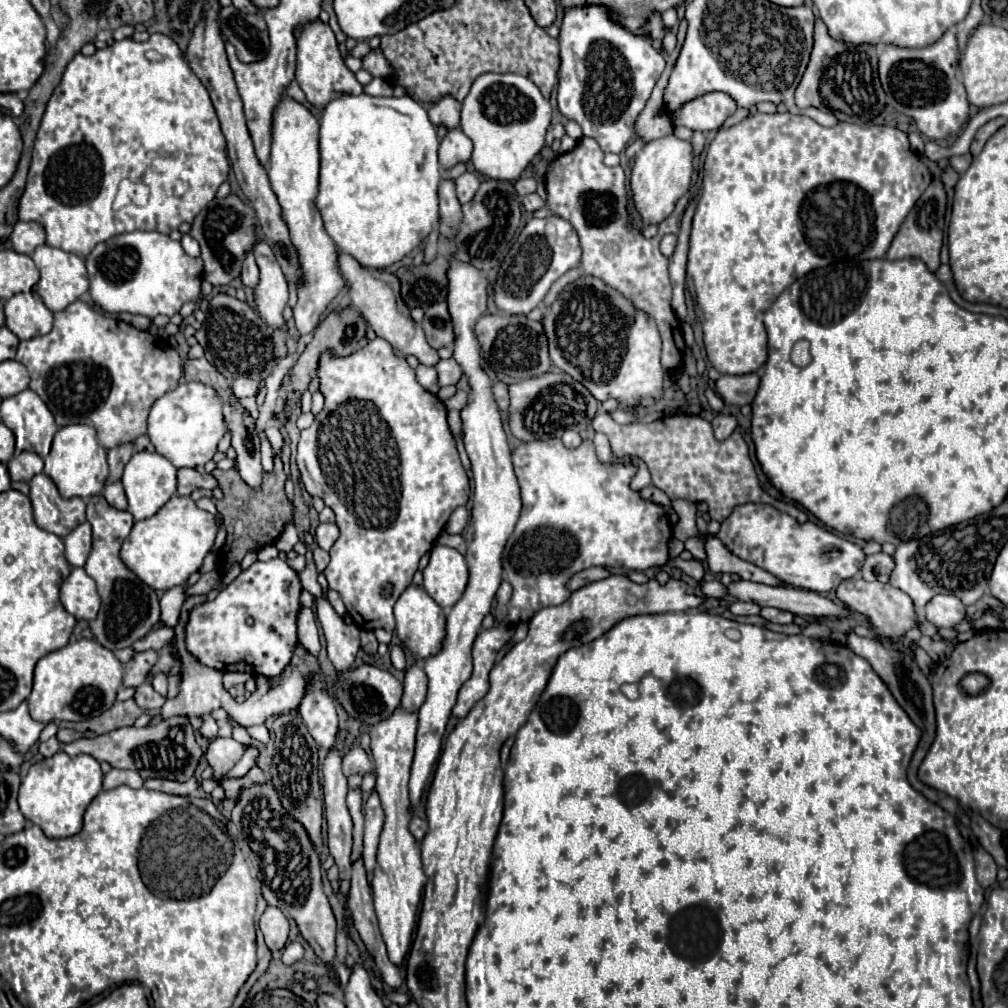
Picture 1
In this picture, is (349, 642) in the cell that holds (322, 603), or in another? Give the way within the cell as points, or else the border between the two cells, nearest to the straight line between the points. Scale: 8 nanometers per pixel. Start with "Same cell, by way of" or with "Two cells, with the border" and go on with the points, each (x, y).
Same cell, by way of (345, 642)

